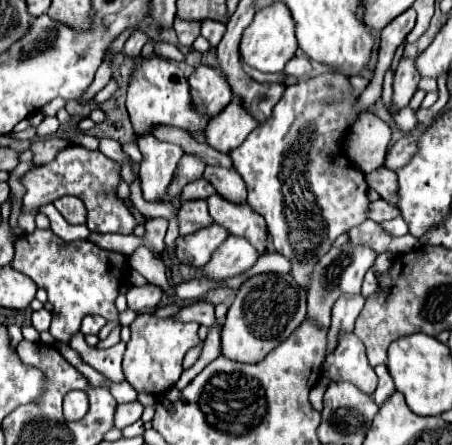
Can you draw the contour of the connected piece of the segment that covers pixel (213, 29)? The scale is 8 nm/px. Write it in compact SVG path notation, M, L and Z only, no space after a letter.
M205 19L205 21L203 21L201 35L203 35L203 37L205 37L213 47L217 47L217 45L219 45L219 41L221 41L223 33L225 33L225 25L223 25L223 23L213 21L213 19Z

